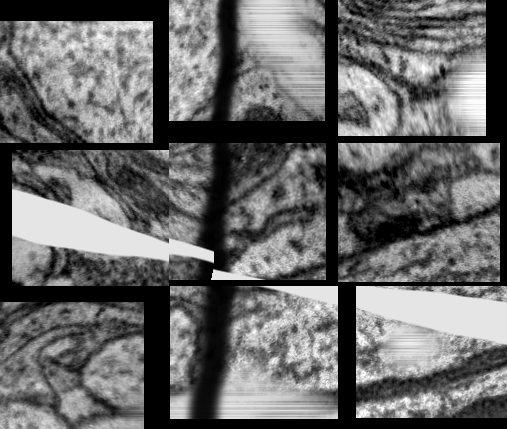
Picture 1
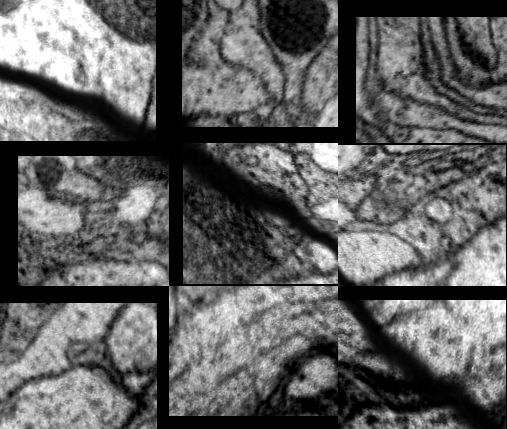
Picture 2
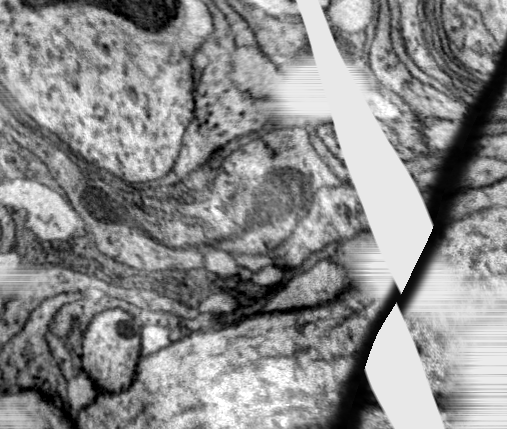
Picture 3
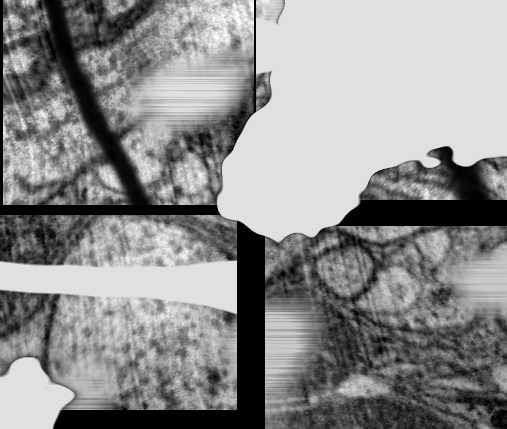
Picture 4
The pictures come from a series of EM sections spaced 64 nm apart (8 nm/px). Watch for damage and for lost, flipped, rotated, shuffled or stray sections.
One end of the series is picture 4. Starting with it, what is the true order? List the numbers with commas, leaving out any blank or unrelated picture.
4, 2, 1, 3

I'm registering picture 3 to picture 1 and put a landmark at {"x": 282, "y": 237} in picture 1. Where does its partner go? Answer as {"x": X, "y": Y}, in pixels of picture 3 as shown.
{"x": 324, "y": 267}

